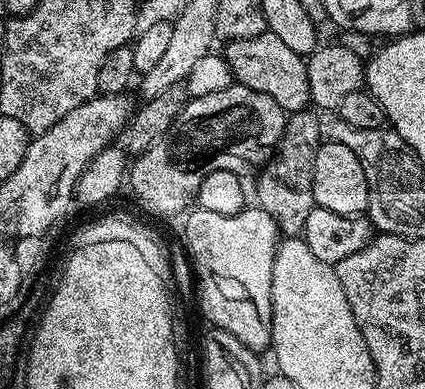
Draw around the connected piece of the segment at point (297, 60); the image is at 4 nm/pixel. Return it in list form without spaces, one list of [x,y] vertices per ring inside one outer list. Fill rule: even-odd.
[[[266,31],[253,38],[228,40],[225,48],[227,48],[225,59],[234,83],[244,84],[249,90],[257,90],[261,94],[269,94],[269,98],[273,98],[273,102],[277,102],[277,106],[281,106],[284,113],[287,114],[304,111],[311,104],[307,61],[304,57],[293,54],[293,50],[289,50],[289,46],[285,46],[285,42],[281,42],[281,38],[277,38],[277,34]]]

